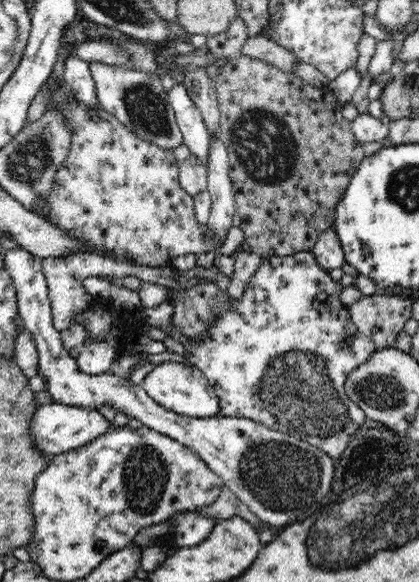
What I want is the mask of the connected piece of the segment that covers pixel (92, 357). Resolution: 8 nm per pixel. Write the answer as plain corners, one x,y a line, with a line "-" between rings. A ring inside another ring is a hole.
87,339
80,346
80,353
77,357
77,364
86,375
101,375
109,373
112,360
117,353
116,344
98,339

